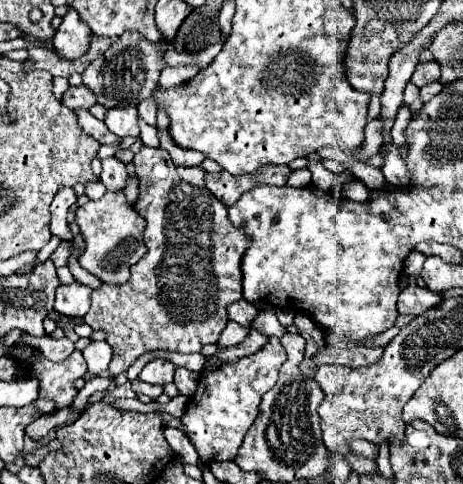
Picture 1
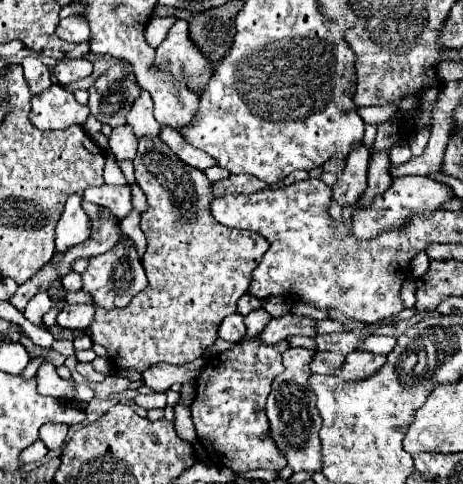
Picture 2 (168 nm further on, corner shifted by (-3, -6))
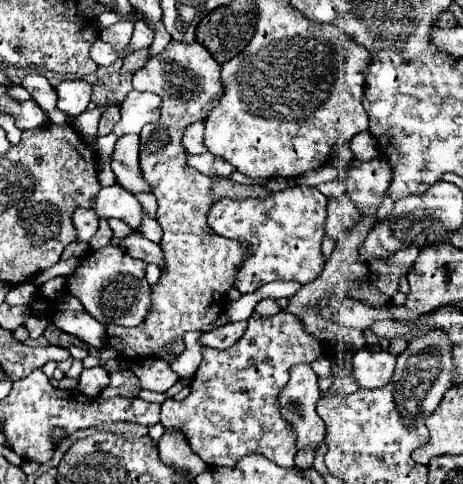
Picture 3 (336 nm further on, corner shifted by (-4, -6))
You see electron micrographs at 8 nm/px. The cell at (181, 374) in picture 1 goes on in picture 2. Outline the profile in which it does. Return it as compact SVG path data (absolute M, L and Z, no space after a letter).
M178 403L174 407L174 429L176 429L176 435L182 441L188 441L188 443L198 441L196 431L194 431L194 423L192 423L192 417L190 417L190 409L184 407L182 403Z

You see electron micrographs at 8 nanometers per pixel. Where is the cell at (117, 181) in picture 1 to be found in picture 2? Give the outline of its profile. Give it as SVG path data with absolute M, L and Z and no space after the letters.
M102 185L102 187L90 187L82 195L84 201L94 203L98 207L110 209L110 215L114 215L118 221L122 221L132 211L132 193L128 185L114 187L114 185Z

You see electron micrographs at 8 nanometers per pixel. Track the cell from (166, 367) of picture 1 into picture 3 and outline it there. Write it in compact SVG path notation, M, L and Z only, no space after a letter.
M157 357L133 363L131 371L139 377L143 389L157 393L165 393L169 387L173 387L179 381L179 375L169 367L169 363L163 363L163 359Z

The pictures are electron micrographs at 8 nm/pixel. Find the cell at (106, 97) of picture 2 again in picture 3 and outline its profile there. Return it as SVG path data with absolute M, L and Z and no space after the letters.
M107 101L103 105L103 115L101 115L101 121L99 121L99 135L111 133L117 119L119 119L119 103L117 101Z

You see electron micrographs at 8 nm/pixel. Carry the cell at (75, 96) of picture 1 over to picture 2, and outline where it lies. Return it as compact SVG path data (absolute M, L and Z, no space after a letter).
M52 85L44 93L32 97L30 123L44 131L66 129L70 125L82 125L88 113L88 107L80 105L70 91L60 85Z

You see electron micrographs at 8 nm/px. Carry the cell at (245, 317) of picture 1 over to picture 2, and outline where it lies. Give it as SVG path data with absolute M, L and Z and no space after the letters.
M232 313L228 315L228 319L224 319L224 323L218 327L218 337L222 337L224 341L242 341L246 335L246 325L244 325L244 317L240 313Z

